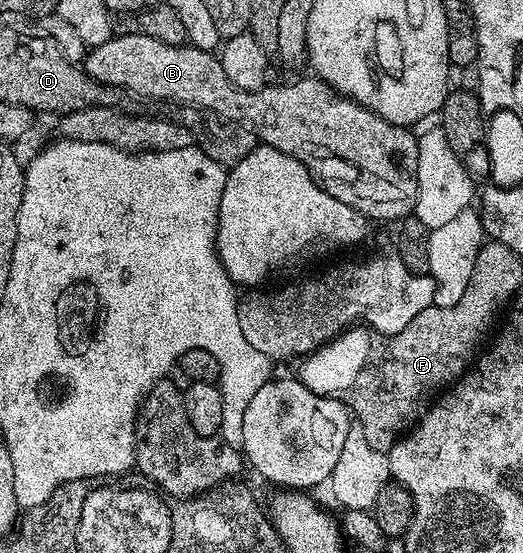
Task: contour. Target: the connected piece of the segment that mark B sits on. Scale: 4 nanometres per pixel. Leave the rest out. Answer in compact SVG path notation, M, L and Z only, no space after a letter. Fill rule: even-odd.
M136 32L118 33L103 44L92 47L84 56L83 69L102 87L114 86L117 90L126 90L137 98L150 98L153 102L177 102L178 107L197 106L200 110L215 112L229 122L239 122L242 126L250 127L264 145L284 154L301 156L304 155L305 146L314 146L317 149L314 151L322 155L334 154L337 158L347 160L350 166L359 168L362 174L375 176L378 184L388 193L407 204L412 204L417 198L418 135L412 134L412 129L383 120L316 76L301 78L298 82L285 82L282 86L266 84L262 90L241 90L227 80L227 72L223 72L223 64L216 53L200 50L192 44L172 46L158 38Z

